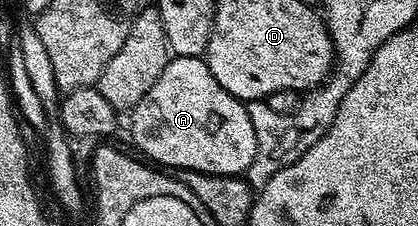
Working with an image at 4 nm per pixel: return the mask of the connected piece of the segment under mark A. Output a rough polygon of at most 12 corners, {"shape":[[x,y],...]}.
{"shape":[[172,56],[132,109],[153,165],[243,177],[248,104]]}

